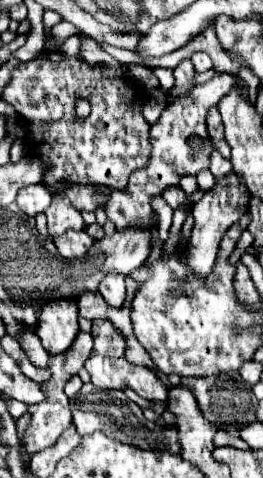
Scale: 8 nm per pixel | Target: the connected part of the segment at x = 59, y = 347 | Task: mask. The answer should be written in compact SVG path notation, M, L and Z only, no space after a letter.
M58 298L58 302L42 306L36 334L48 354L66 352L72 346L78 330L78 298L74 298L74 302L70 302L70 298Z

